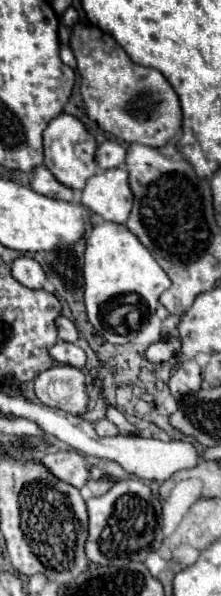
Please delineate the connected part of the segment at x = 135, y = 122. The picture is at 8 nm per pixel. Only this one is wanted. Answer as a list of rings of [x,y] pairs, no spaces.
[[[74,25],[70,49],[78,61],[80,95],[88,119],[120,141],[140,143],[152,149],[164,147],[182,129],[180,101],[166,77],[152,67],[130,61],[124,49],[94,25]]]

